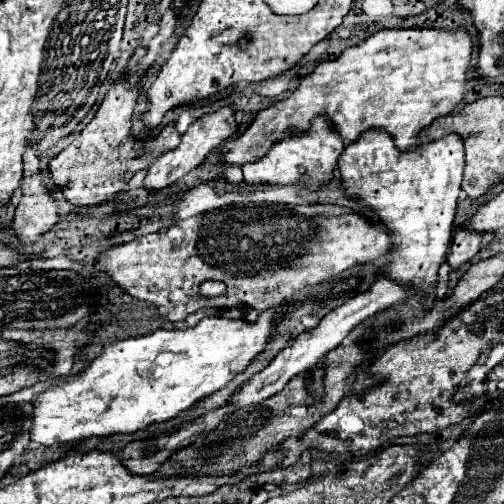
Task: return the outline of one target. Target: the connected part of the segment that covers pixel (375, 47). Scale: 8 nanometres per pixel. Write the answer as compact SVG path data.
M382 29L368 37L364 43L346 49L338 59L320 63L310 75L302 77L296 91L276 101L272 107L260 111L250 127L236 141L226 141L218 153L220 163L224 165L246 165L258 161L268 153L270 145L274 145L286 133L302 133L308 131L312 119L318 115L326 115L326 121L334 125L332 129L344 139L344 143L354 143L368 129L384 129L394 137L394 143L400 151L412 147L418 139L418 133L426 129L436 117L444 117L462 107L466 71L472 59L472 41L464 29L458 31L440 31L440 29Z

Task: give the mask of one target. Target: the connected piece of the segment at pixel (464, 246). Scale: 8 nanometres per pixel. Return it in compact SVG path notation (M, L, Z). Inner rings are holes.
M458 229L452 239L452 249L448 257L448 265L452 271L460 269L464 263L468 263L480 249L484 249L494 239L494 233L472 233L466 229Z

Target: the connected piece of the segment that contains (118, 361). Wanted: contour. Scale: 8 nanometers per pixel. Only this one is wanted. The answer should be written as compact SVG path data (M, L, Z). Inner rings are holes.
M274 309L260 313L256 323L246 323L244 319L230 321L224 317L204 317L196 327L174 331L158 329L144 337L112 343L80 375L62 385L50 387L32 399L34 409L30 441L50 447L54 443L70 443L88 437L134 433L146 429L152 423L164 423L174 419L178 413L190 409L196 401L228 385L238 373L242 373L254 361L254 357L258 357L264 351L268 343L266 339L274 329L272 313Z

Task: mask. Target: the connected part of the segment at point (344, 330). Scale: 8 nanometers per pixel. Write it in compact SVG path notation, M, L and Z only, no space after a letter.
M382 277L378 279L368 291L352 297L350 301L346 301L344 305L332 309L328 315L324 315L324 319L318 323L316 329L312 331L304 331L300 335L296 335L294 339L288 341L288 345L270 361L270 365L266 369L262 369L260 373L256 373L252 379L248 379L246 383L240 385L240 389L230 397L230 405L232 407L246 407L246 405L256 405L272 395L276 395L278 391L284 389L284 385L290 381L290 377L300 375L302 371L312 369L330 349L334 349L336 345L340 345L340 341L364 319L374 317L376 313L388 309L390 305L396 305L398 301L402 301L406 297L406 289L402 285L396 285L394 281Z

